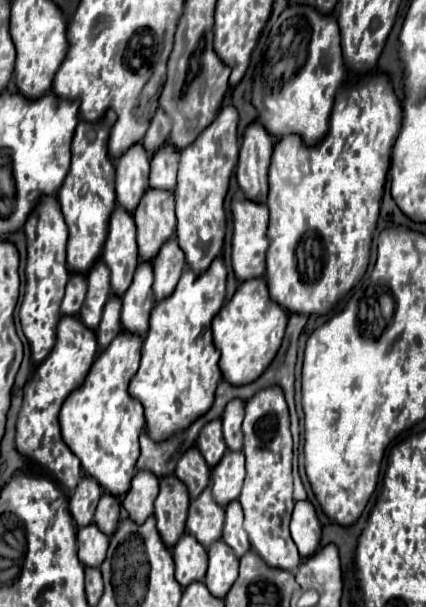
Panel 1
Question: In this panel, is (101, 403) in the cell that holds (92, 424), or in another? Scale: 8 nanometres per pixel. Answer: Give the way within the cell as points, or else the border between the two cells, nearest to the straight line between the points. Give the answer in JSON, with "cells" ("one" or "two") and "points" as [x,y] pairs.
{"cells":"one","points":[[96,414]]}

